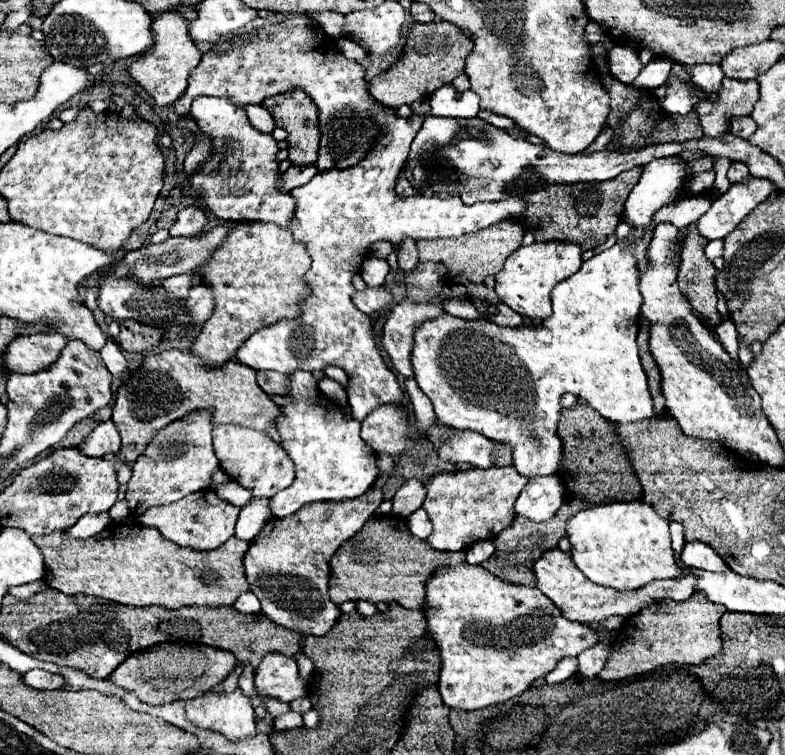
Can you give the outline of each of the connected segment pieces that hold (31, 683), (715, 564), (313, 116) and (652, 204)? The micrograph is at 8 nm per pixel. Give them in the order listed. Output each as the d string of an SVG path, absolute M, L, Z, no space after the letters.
M41 669L21 673L21 681L23 681L23 685L27 685L31 689L61 689L63 687L63 679L59 675L51 675Z
M689 541L685 543L681 551L681 563L693 569L705 569L705 571L727 571L727 563L713 551L709 545L701 541Z
M297 89L297 91L287 91L281 95L273 95L269 99L265 99L265 107L273 113L277 127L283 127L289 131L289 161L291 165L311 165L317 161L317 151L319 151L319 139L321 139L321 131L319 131L319 111L313 103L313 99L309 99L309 95L305 95L305 91Z
M681 157L655 159L645 165L639 183L625 203L625 223L631 227L649 225L657 209L677 199L677 191L683 185L683 173L685 161Z

